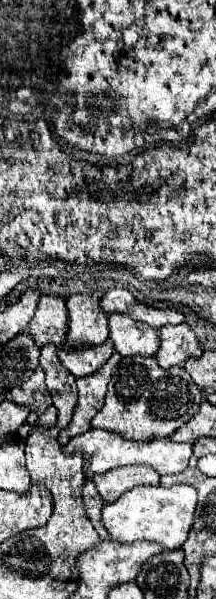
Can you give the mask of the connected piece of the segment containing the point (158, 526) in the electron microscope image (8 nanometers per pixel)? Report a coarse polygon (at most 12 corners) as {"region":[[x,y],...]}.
{"region":[[132,488],[104,506],[112,542],[182,548],[196,490]]}

